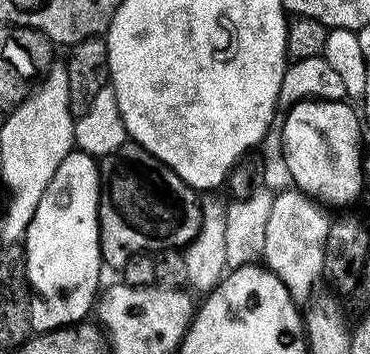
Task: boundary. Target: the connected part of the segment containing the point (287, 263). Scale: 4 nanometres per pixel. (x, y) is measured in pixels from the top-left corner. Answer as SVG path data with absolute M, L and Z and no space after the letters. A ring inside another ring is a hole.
M296 189L278 190L268 214L264 234L263 263L279 277L299 305L309 302L317 283L325 275L325 246L331 215L318 200ZM317 283L317 284L316 284Z

